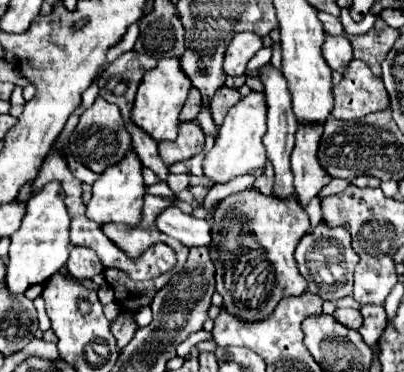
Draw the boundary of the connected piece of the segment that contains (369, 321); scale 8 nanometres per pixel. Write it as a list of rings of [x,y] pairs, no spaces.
[[[363,304],[361,306],[361,314],[363,314],[363,326],[359,328],[359,334],[363,336],[363,340],[375,348],[385,324],[387,324],[387,316],[383,306],[375,306],[375,304]]]

